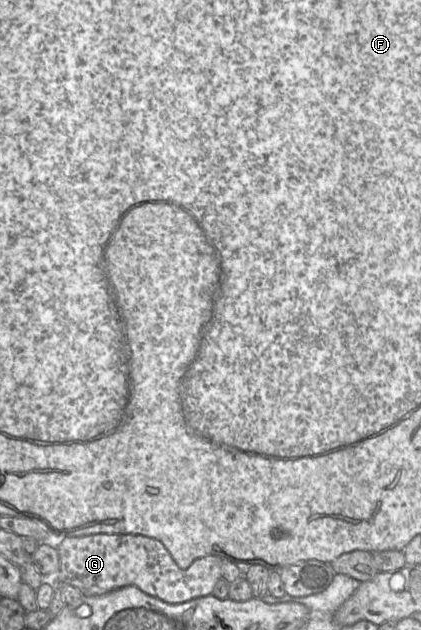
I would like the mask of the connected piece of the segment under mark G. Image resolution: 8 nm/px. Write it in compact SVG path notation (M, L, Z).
M93 534L60 538L55 543L60 567L50 580L56 584L70 584L85 597L100 596L133 585L168 604L182 604L212 595L216 583L222 578L223 558L209 555L182 570L159 540L143 535Z

